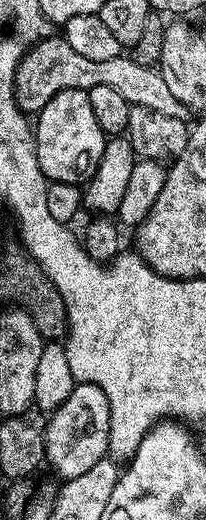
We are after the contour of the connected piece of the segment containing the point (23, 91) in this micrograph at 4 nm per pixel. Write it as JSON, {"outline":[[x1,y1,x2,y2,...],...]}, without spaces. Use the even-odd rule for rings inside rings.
{"outline":[[45,38,34,47,29,48,20,60,16,71,16,101,26,114,39,114,42,106,54,98,62,90,78,90,94,86,114,86,128,104,146,106,150,110,159,110,162,114,170,114,182,121,189,119,190,113,178,98,166,86,166,78,150,66,138,66,131,55,121,54,110,58,110,62,90,62,90,58,82,58,63,38]]}

